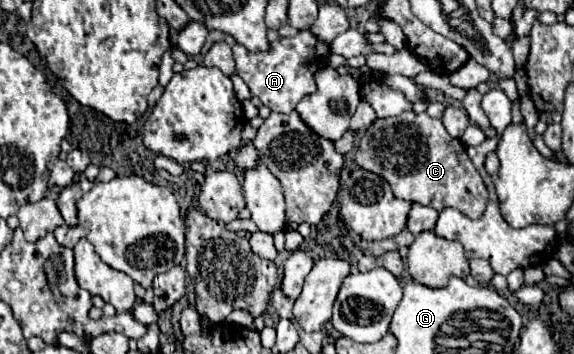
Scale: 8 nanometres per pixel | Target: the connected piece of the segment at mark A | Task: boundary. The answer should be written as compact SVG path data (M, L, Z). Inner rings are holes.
M303 30L295 38L281 38L279 42L273 42L273 50L269 52L247 54L241 44L235 44L233 58L237 64L237 74L245 80L253 96L259 96L261 102L273 112L293 112L305 94L315 92L313 74L327 66L329 46L309 30Z

